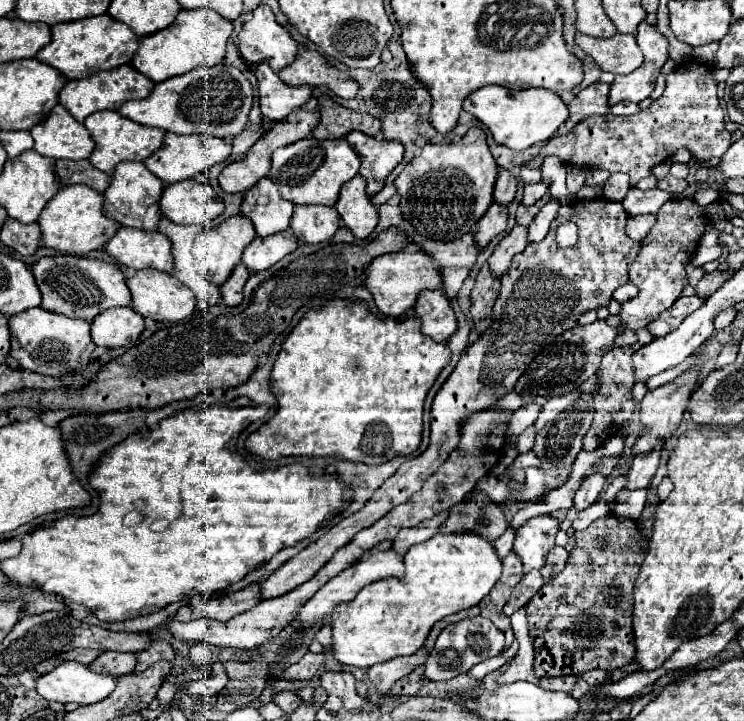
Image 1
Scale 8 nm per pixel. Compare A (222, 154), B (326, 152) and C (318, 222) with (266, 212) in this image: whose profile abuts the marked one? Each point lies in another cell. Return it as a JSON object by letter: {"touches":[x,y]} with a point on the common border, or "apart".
{"A":"apart","B":{"touches":[279,191]},"C":{"touches":[291,216]}}

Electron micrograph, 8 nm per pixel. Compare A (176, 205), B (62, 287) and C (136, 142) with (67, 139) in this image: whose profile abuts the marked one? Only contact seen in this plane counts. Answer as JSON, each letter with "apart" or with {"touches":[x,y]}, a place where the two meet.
{"A":"apart","B":"apart","C":{"touches":[91,138]}}

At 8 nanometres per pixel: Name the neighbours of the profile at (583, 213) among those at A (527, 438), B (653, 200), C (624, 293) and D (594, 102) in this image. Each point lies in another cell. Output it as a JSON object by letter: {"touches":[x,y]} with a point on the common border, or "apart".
{"A":"apart","B":{"touches":[624,209]},"C":{"touches":[618,287]},"D":"apart"}

